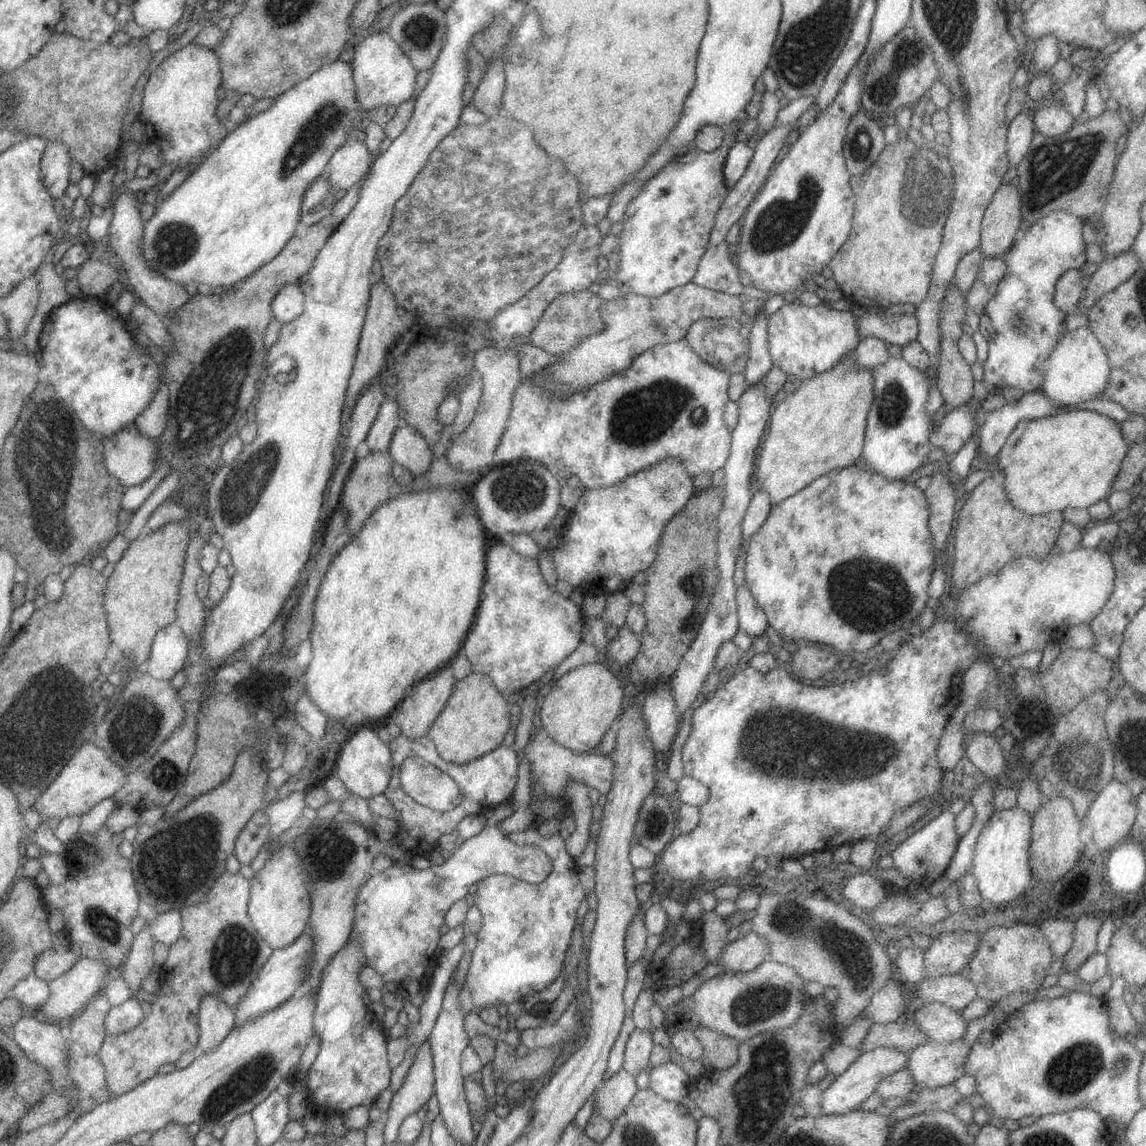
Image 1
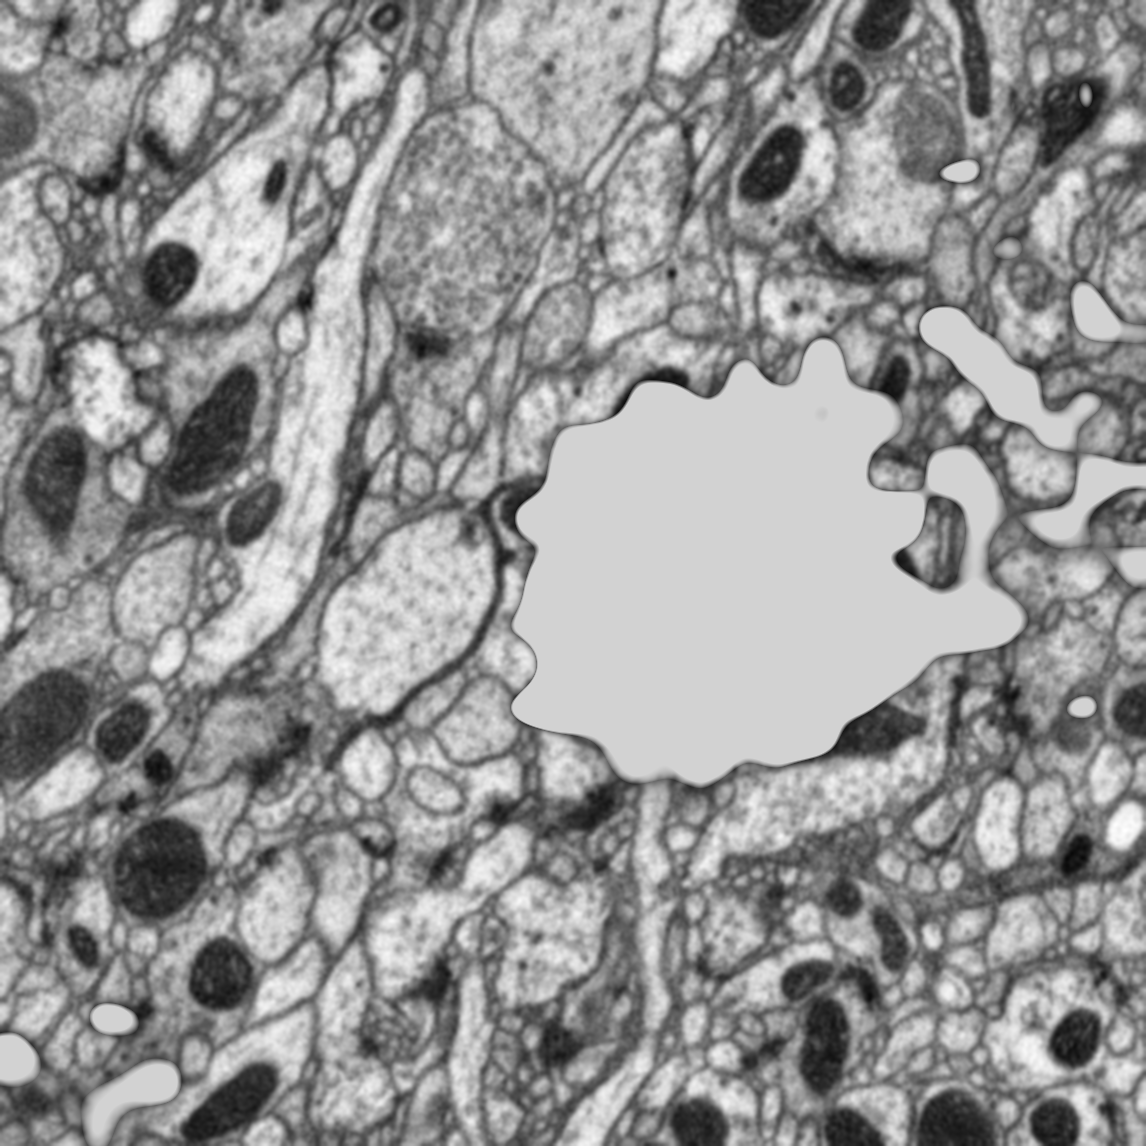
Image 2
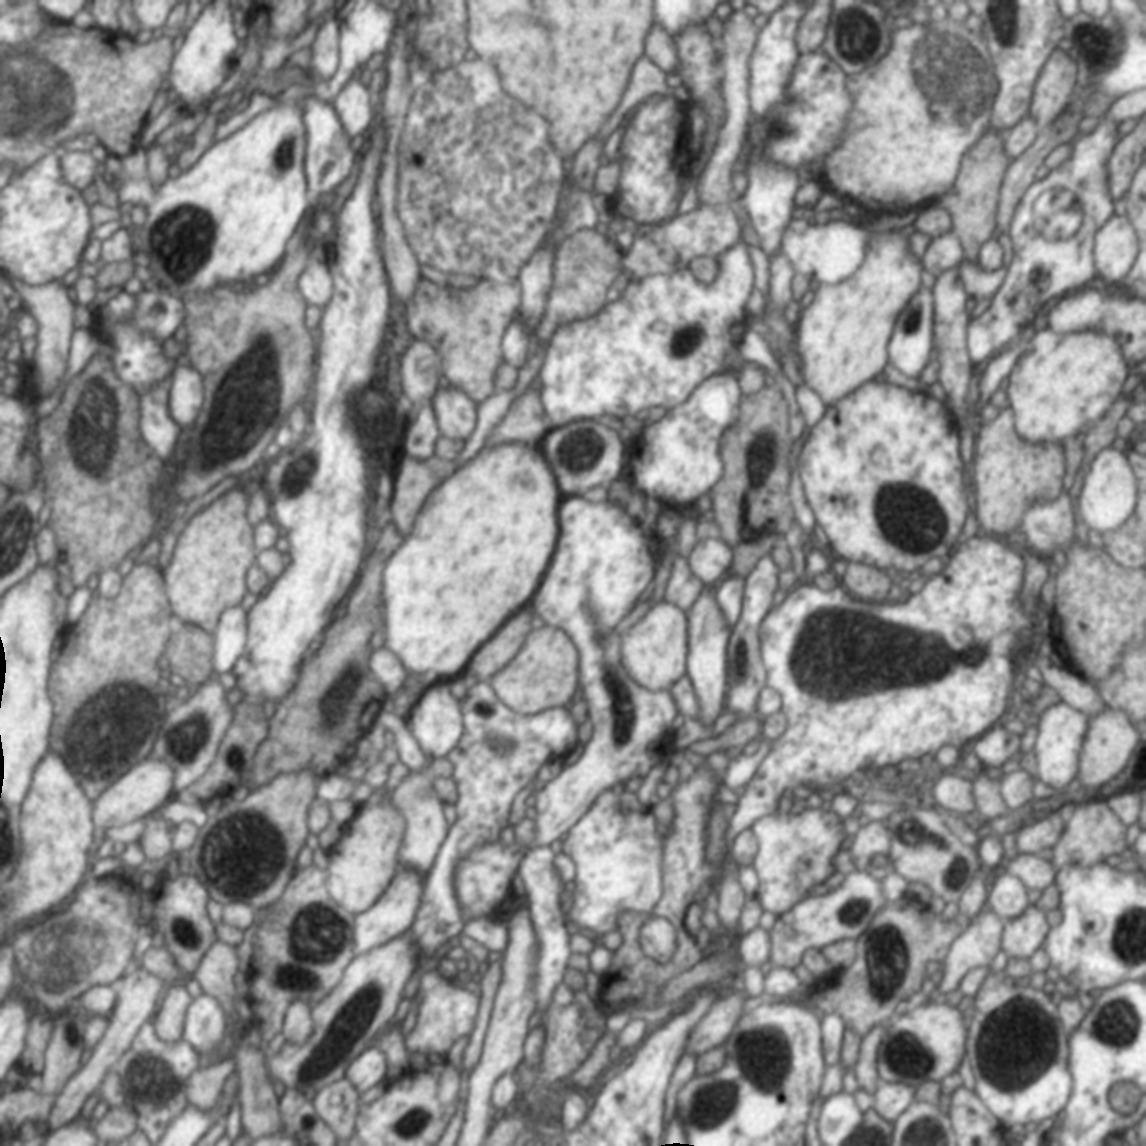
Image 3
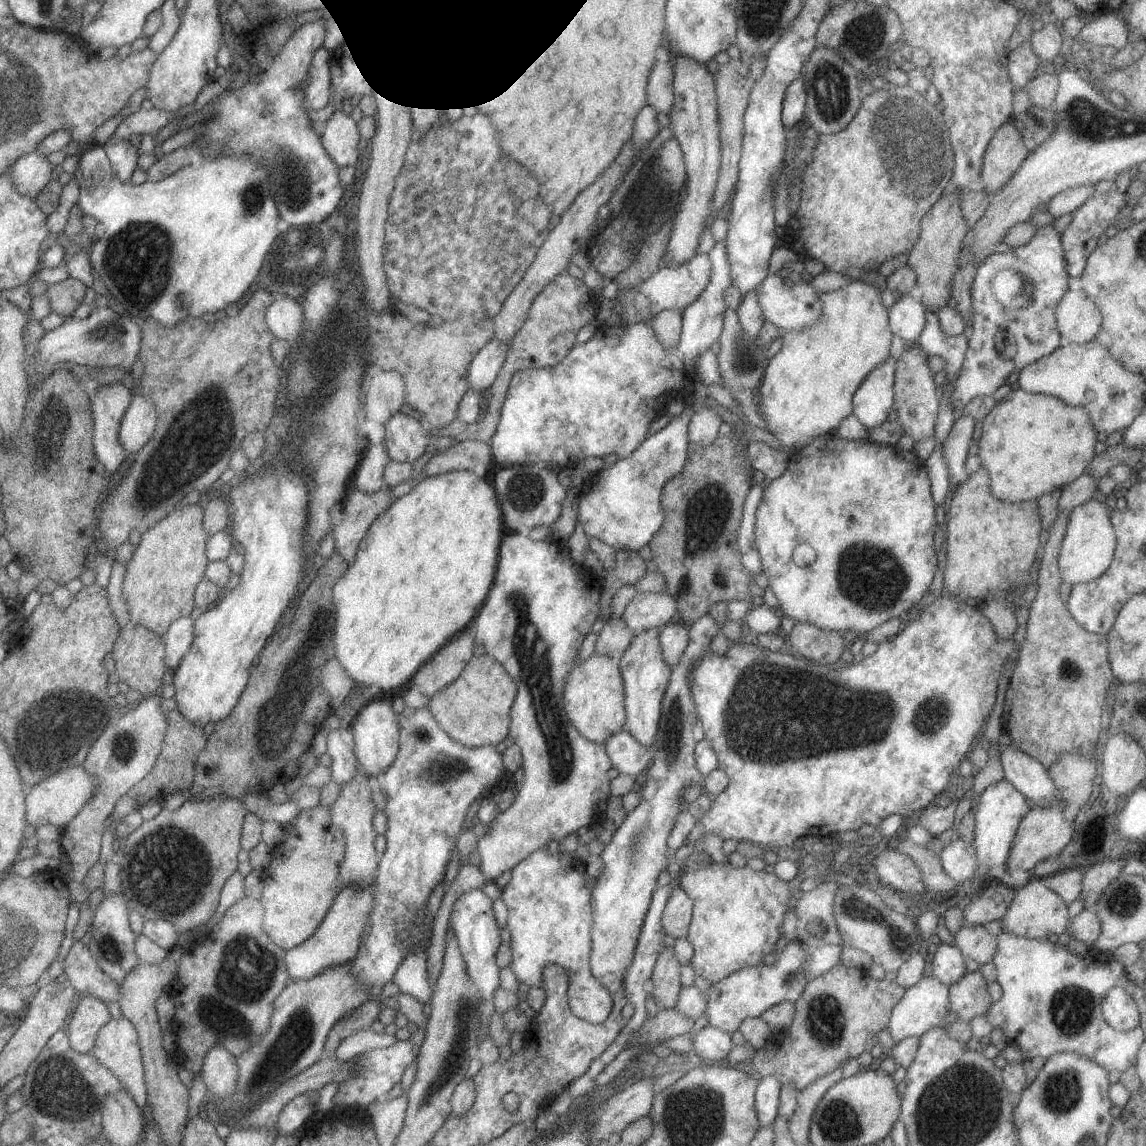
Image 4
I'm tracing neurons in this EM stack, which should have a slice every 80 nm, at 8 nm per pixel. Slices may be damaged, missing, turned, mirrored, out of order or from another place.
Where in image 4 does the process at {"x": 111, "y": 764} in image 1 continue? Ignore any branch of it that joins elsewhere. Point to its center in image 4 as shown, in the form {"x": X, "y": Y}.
{"x": 54, "y": 802}

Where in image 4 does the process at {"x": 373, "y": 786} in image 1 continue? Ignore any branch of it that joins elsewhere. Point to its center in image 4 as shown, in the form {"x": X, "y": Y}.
{"x": 376, "y": 731}

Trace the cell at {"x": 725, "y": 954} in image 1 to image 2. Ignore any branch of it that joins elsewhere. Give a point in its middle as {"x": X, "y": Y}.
{"x": 807, "y": 920}

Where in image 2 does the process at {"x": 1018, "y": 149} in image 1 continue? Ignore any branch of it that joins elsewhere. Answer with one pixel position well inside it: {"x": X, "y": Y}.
{"x": 1039, "y": 70}

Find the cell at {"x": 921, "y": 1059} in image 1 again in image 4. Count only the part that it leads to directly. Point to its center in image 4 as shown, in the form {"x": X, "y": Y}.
{"x": 969, "y": 997}

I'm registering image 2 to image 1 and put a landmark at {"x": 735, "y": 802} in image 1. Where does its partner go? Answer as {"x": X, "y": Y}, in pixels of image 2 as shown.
{"x": 766, "y": 778}

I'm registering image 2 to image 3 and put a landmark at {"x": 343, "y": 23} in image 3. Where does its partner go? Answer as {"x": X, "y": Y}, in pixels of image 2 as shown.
{"x": 334, "y": 66}

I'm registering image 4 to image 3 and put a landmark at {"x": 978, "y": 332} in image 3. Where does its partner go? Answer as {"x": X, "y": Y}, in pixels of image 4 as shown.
{"x": 948, "y": 390}

